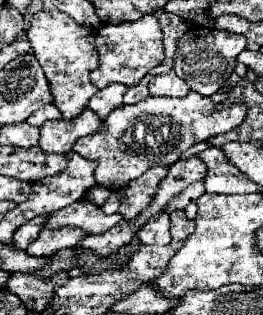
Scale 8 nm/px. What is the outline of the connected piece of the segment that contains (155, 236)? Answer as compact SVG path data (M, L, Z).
M160 213L146 221L146 225L138 231L138 239L142 245L168 245L170 237L170 219L168 213Z

